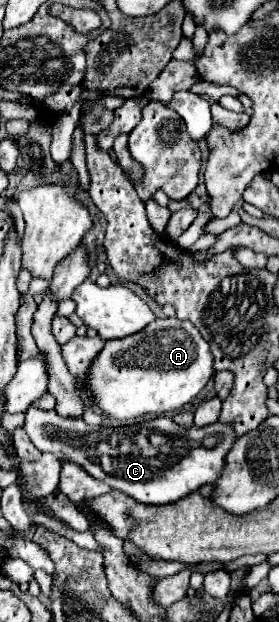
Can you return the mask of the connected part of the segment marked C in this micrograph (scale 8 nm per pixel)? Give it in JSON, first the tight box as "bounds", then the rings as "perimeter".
{"bounds":[24,406,238,504],"perimeter":[[[36,406],[28,408],[24,430],[26,430],[26,426],[28,426],[28,436],[30,436],[32,444],[40,452],[52,452],[52,454],[56,454],[56,458],[66,456],[68,462],[82,466],[94,478],[98,478],[98,480],[106,482],[108,486],[132,496],[134,500],[138,500],[142,504],[176,502],[176,500],[200,490],[204,484],[216,482],[220,478],[220,472],[224,470],[224,456],[228,454],[228,448],[232,448],[232,444],[238,438],[234,428],[230,424],[224,424],[224,422],[214,422],[214,424],[208,424],[202,428],[198,428],[198,426],[184,428],[168,416],[158,416],[154,420],[136,422],[130,426],[94,428],[94,426],[86,426],[84,420],[60,418],[54,410],[44,412],[44,410],[38,410]]]}

